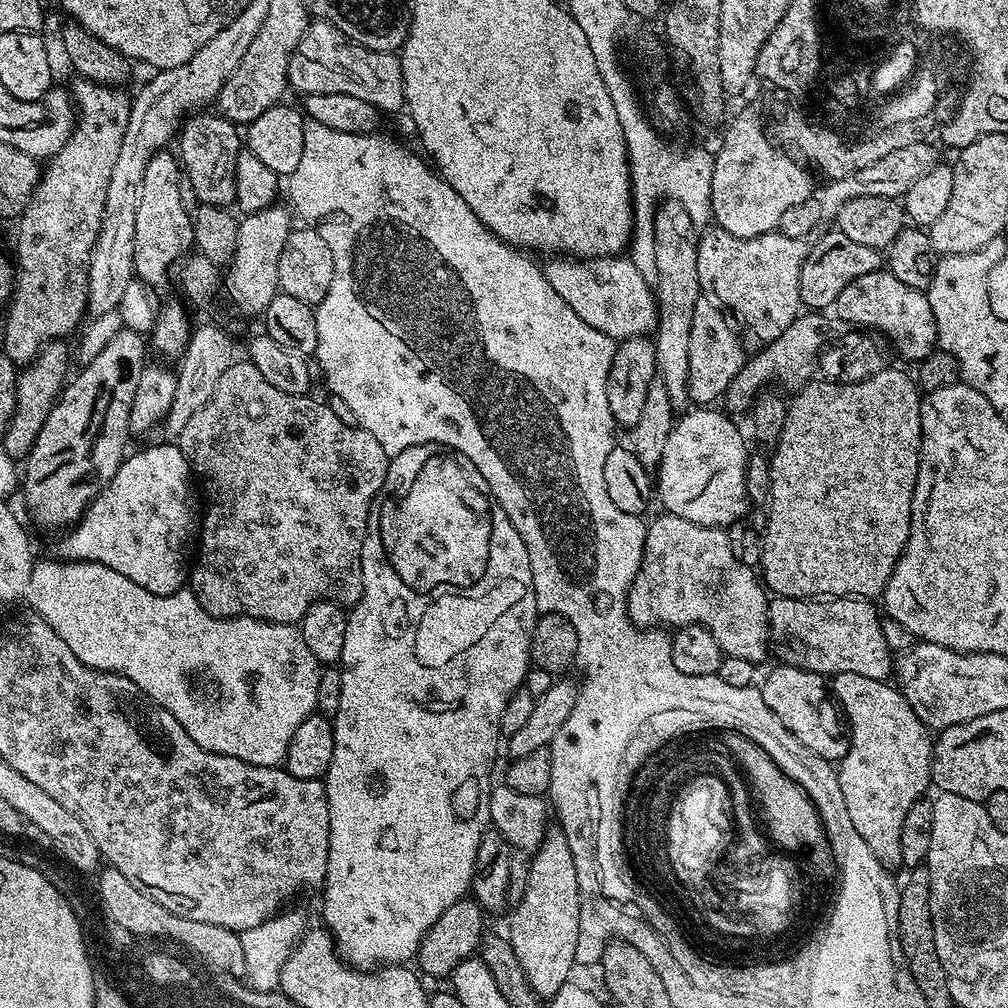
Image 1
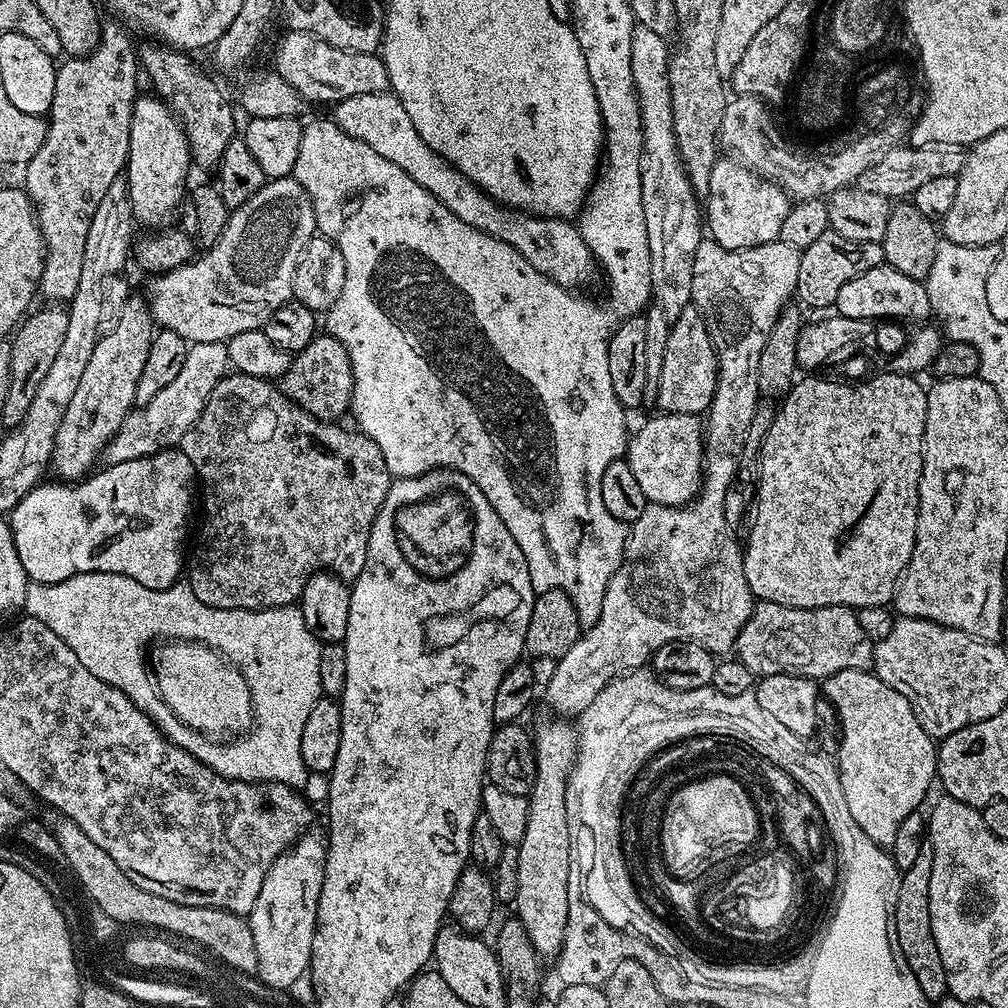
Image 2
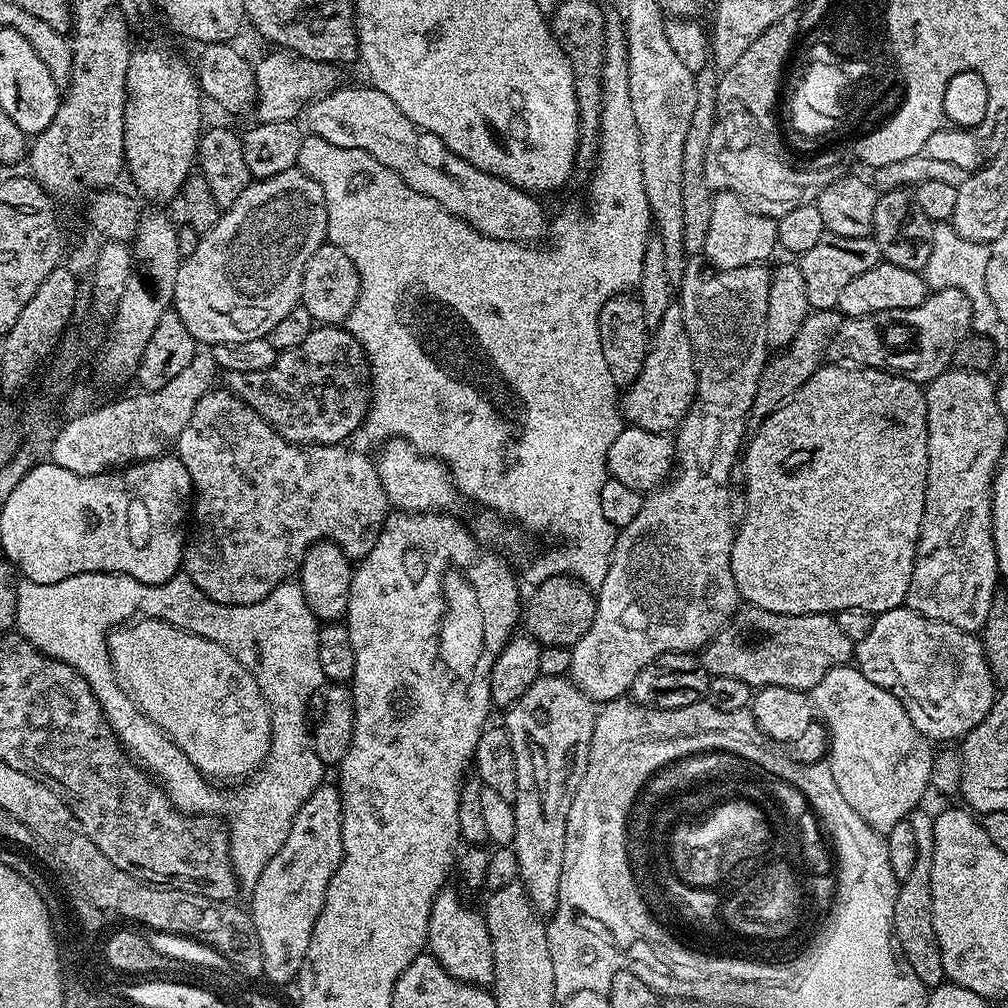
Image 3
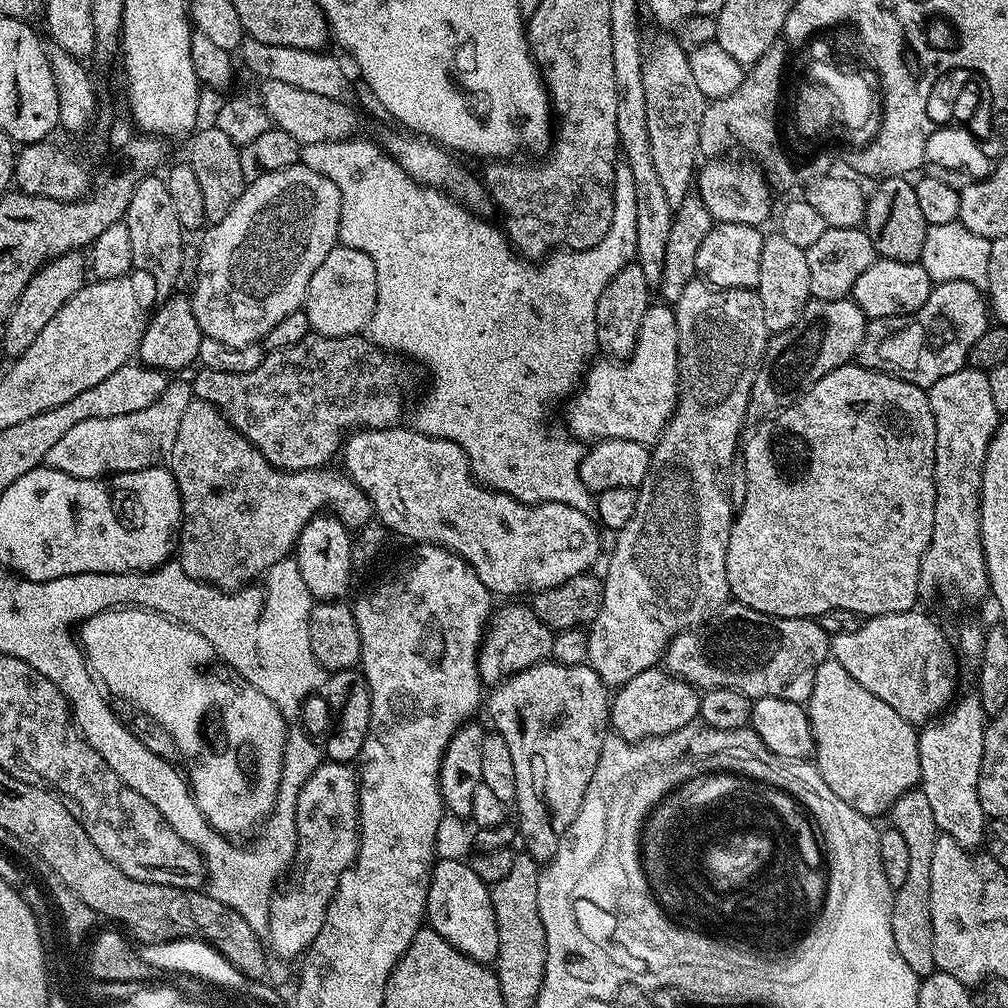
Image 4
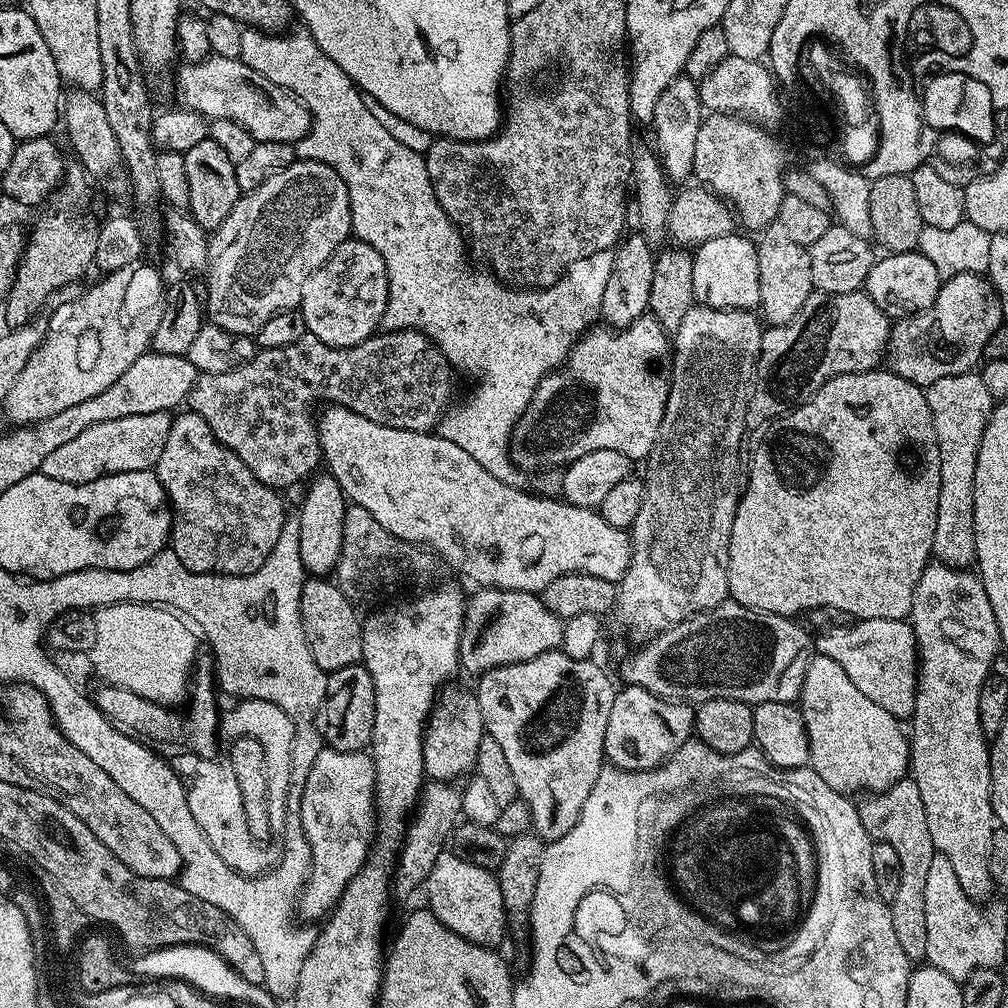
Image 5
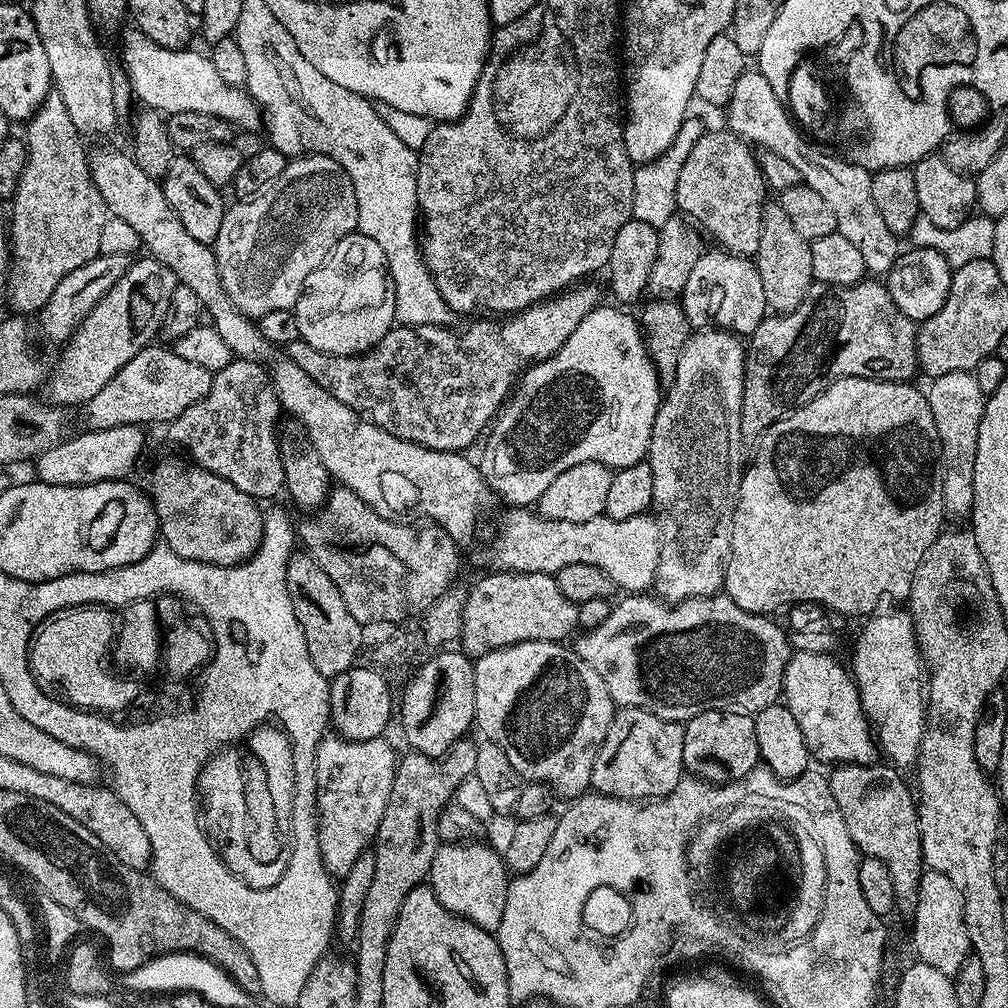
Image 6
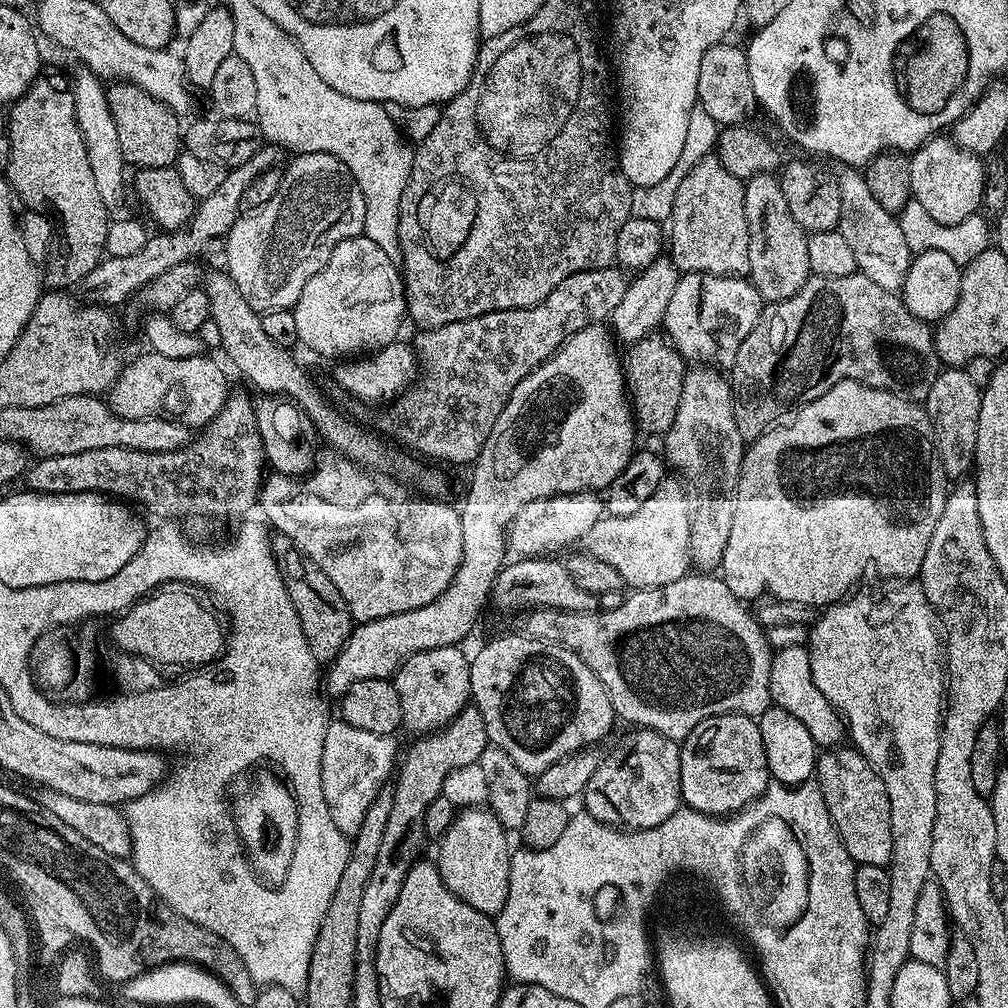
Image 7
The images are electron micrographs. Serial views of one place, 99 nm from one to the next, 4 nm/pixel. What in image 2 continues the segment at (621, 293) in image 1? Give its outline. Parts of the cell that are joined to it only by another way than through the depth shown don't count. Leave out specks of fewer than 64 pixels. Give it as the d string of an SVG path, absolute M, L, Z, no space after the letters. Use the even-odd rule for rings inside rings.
M391 91L378 94L354 94L354 98L346 98L335 105L335 127L344 131L350 138L358 138L358 142L366 142L374 154L382 154L386 162L394 162L398 170L406 170L418 186L430 190L450 214L454 214L462 222L474 226L488 236L506 242L506 246L514 246L538 274L546 274L555 284L561 284L569 290L580 290L598 276L598 265L590 246L580 237L579 227L575 223L555 216L533 216L518 208L508 208L499 204L493 196L488 196L478 185L467 180L453 164L446 163L437 152L414 130L414 122L410 122L410 114L406 114L406 106Z

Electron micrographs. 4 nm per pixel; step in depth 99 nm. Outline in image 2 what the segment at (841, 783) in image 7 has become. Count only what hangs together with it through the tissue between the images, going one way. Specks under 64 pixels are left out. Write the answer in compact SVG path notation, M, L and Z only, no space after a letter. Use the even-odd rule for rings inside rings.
M927 842L922 846L914 866L903 869L898 886L898 902L894 906L894 934L898 938L900 952L910 966L910 974L922 986L922 994L930 1002L943 1000L949 995L946 970L934 943L934 930L930 930L930 869L934 866L934 846Z

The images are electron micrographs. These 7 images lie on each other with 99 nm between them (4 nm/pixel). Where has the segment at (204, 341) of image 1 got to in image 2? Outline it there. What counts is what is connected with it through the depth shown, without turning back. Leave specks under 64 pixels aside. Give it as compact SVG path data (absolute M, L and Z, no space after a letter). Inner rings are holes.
M225 341L198 342L191 345L186 354L186 362L182 362L178 378L174 378L174 382L165 386L148 404L133 407L122 426L118 426L114 438L104 447L103 459L108 464L134 462L134 458L146 458L150 454L175 449L190 430L190 426L198 422L210 398L210 390L218 386L229 368L228 345Z

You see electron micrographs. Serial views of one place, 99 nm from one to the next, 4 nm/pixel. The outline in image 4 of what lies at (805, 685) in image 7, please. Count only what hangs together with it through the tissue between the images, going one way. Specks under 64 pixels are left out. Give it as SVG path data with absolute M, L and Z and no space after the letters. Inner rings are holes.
M826 659L814 674L814 686L806 702L812 724L814 763L826 778L826 786L854 806L858 814L877 818L891 813L894 802L920 782L918 732L913 725L886 706L882 698L870 694L862 682L854 682L837 660Z

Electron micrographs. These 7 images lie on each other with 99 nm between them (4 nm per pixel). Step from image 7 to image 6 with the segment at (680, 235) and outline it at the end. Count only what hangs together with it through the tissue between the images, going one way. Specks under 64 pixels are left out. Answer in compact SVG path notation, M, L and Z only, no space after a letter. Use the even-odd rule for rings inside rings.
M731 130L723 131L705 131L695 143L679 171L676 206L705 237L713 236L723 251L752 258L762 234L766 181L760 173L757 153L748 141L741 140Z

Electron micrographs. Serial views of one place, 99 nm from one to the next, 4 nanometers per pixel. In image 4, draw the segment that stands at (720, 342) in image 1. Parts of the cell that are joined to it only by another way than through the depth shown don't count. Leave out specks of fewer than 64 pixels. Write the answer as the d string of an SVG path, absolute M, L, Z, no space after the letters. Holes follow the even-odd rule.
M664 302L649 303L642 318L642 326L638 330L636 348L631 356L623 362L600 358L585 371L578 391L570 400L572 409L568 412L568 428L572 432L569 433L581 442L629 440L645 446L655 445L663 434L673 410L676 409L676 396L680 392L679 361L678 322L675 311Z

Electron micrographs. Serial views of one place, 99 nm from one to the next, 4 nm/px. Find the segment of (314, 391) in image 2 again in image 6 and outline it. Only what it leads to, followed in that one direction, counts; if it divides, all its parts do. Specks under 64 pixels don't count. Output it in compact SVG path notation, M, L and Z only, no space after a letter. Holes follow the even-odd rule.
M592 282L577 283L541 303L531 304L521 312L501 319L504 320L501 324L495 324L492 320L476 320L461 336L442 324L394 326L386 338L382 338L382 342L368 352L361 352L359 356L326 354L322 350L314 350L314 346L302 339L290 342L286 355L299 368L306 370L306 374L310 374L318 386L334 394L338 402L346 402L350 410L374 426L403 440L424 444L430 450L464 452L476 439L479 441L495 421L522 369L553 356L564 345L566 338L574 334L574 326L578 326L578 322L582 322L582 318L586 318L586 314L601 303L599 290L588 283ZM234 358L225 368L214 373L206 398L182 410L180 417L171 421L170 429L172 428L173 438L196 459L193 461L199 467L226 478L226 482L238 486L238 490L250 494L257 502L265 502L271 496L285 491L280 440L276 436L276 423L280 416L282 417L280 399L272 388L267 367L256 360Z

